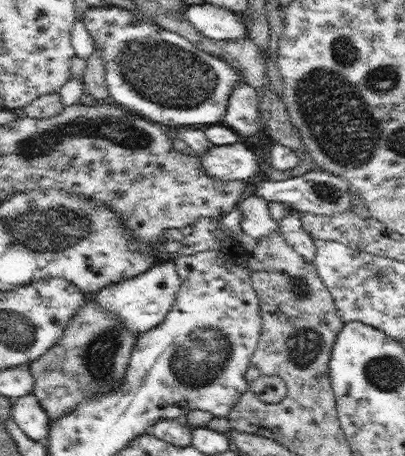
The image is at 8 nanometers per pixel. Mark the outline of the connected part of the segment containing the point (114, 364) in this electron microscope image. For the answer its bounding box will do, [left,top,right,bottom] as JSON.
[27,293,136,422]

